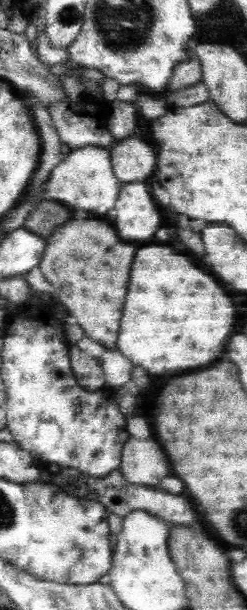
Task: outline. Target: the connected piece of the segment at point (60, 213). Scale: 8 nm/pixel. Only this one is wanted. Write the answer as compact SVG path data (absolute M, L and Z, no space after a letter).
M41 201L29 215L24 226L33 233L48 239L57 227L71 221L71 211L65 205L55 205L51 201Z

